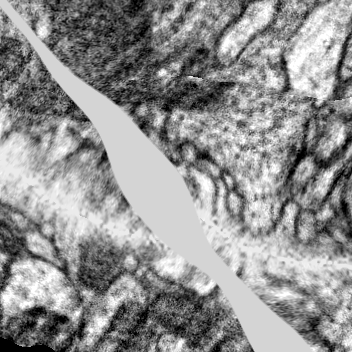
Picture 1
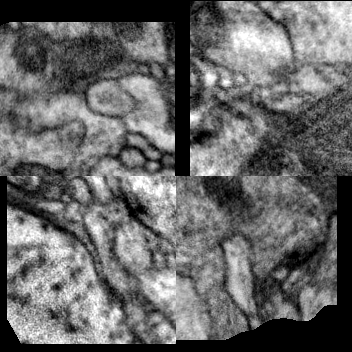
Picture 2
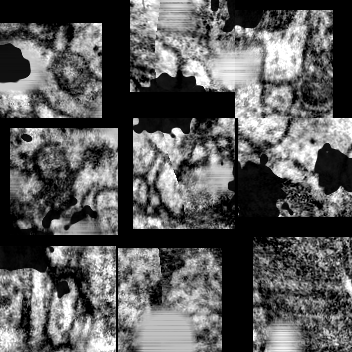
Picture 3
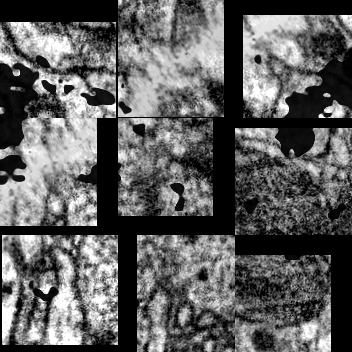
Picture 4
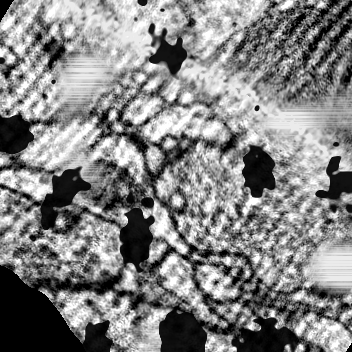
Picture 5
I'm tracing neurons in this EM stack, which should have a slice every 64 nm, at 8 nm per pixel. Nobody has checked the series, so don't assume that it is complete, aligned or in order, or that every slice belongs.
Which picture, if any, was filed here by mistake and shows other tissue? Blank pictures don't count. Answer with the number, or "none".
none

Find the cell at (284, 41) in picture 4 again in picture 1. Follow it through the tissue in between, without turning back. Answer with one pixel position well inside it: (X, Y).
(40, 245)

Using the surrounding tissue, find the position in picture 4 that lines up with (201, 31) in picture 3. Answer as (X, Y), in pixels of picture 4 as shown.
(125, 22)

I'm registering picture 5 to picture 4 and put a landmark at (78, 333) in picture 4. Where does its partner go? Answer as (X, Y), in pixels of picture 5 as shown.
(315, 313)

